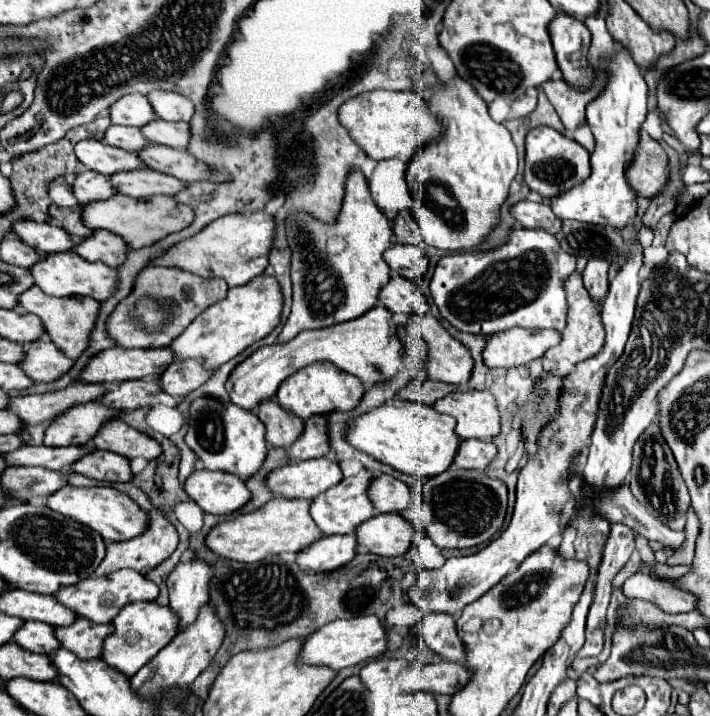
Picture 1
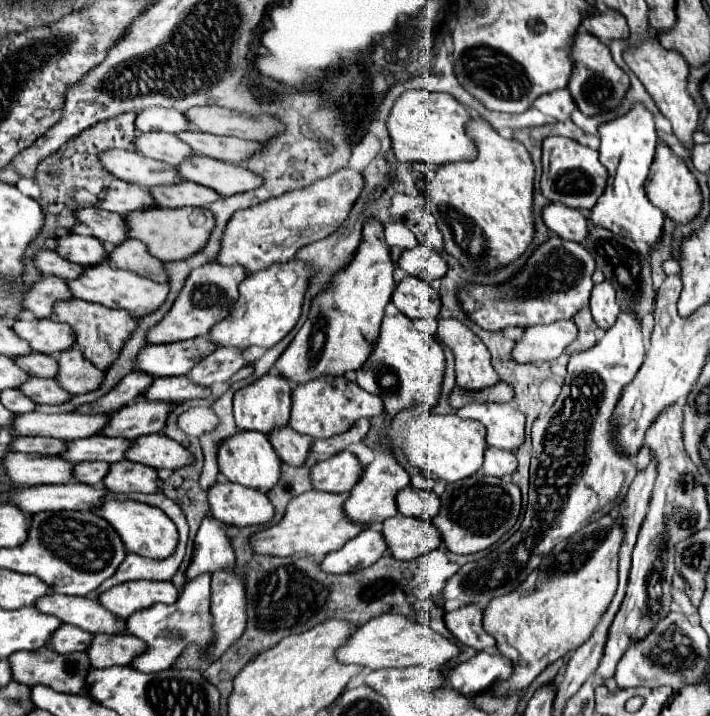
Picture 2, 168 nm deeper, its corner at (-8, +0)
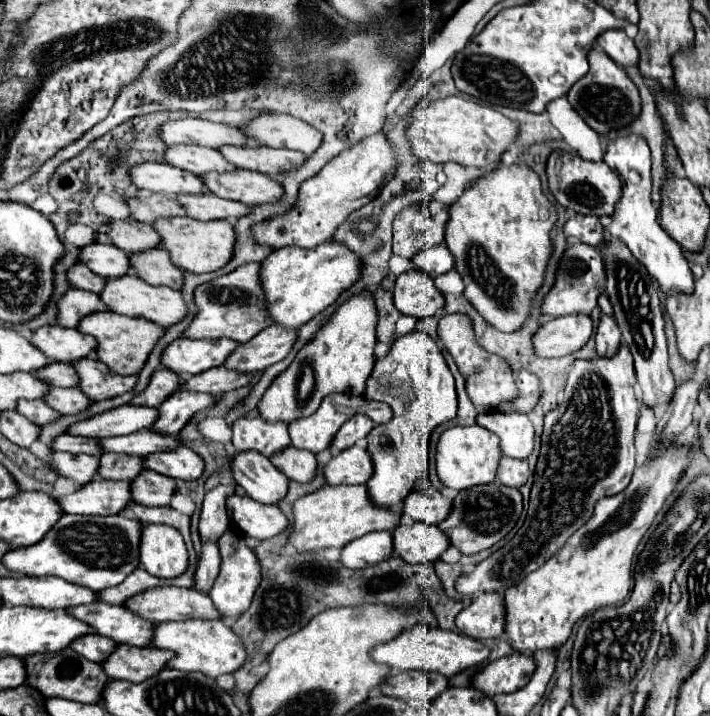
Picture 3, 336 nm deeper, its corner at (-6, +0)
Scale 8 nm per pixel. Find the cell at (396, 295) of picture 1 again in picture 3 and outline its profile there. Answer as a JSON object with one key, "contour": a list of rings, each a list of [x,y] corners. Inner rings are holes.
{"contour":[[[416,267],[402,273],[396,279],[392,297],[400,313],[412,315],[418,319],[440,313],[446,303],[442,291],[434,285],[434,279]]]}

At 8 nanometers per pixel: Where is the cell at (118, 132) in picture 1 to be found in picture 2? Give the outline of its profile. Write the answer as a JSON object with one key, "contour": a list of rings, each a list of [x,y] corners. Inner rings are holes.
{"contour":[[[164,131],[140,133],[136,135],[134,145],[138,153],[152,159],[160,159],[170,165],[176,165],[180,163],[180,159],[186,159],[188,155],[192,155],[192,149],[188,145],[184,145],[176,135],[164,133]]]}

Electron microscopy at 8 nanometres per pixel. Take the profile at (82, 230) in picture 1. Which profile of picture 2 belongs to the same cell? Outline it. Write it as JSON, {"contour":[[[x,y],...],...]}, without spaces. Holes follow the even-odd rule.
{"contour":[[[78,207],[74,215],[78,223],[88,225],[92,229],[92,235],[108,247],[114,247],[126,239],[124,221],[112,211],[104,211],[100,207]]]}

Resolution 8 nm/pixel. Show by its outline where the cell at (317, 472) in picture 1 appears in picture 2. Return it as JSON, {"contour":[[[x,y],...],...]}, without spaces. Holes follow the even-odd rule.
{"contour":[[[342,451],[330,459],[318,461],[310,469],[312,489],[326,493],[348,493],[362,475],[362,467],[354,453]]]}

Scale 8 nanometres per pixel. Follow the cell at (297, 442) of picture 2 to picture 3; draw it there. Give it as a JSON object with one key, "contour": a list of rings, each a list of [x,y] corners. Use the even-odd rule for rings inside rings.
{"contour":[[[288,447],[282,455],[274,455],[270,459],[276,469],[280,469],[290,481],[310,483],[316,477],[316,457],[308,451],[298,451],[296,447]]]}

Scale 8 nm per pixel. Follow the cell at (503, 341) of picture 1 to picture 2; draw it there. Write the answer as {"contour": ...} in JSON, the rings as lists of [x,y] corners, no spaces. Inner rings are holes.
{"contour":[[[556,321],[550,325],[528,327],[512,349],[512,359],[518,363],[544,363],[560,357],[564,349],[576,339],[576,325],[572,321]]]}

